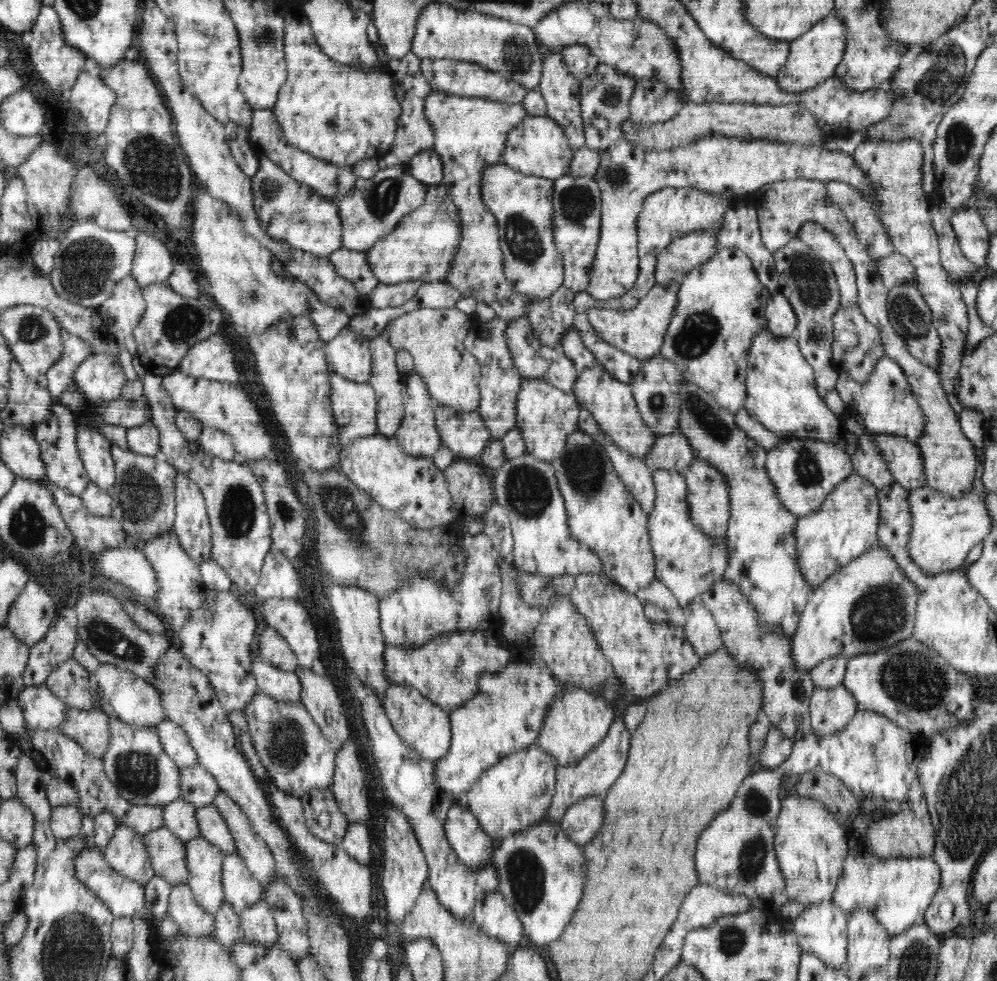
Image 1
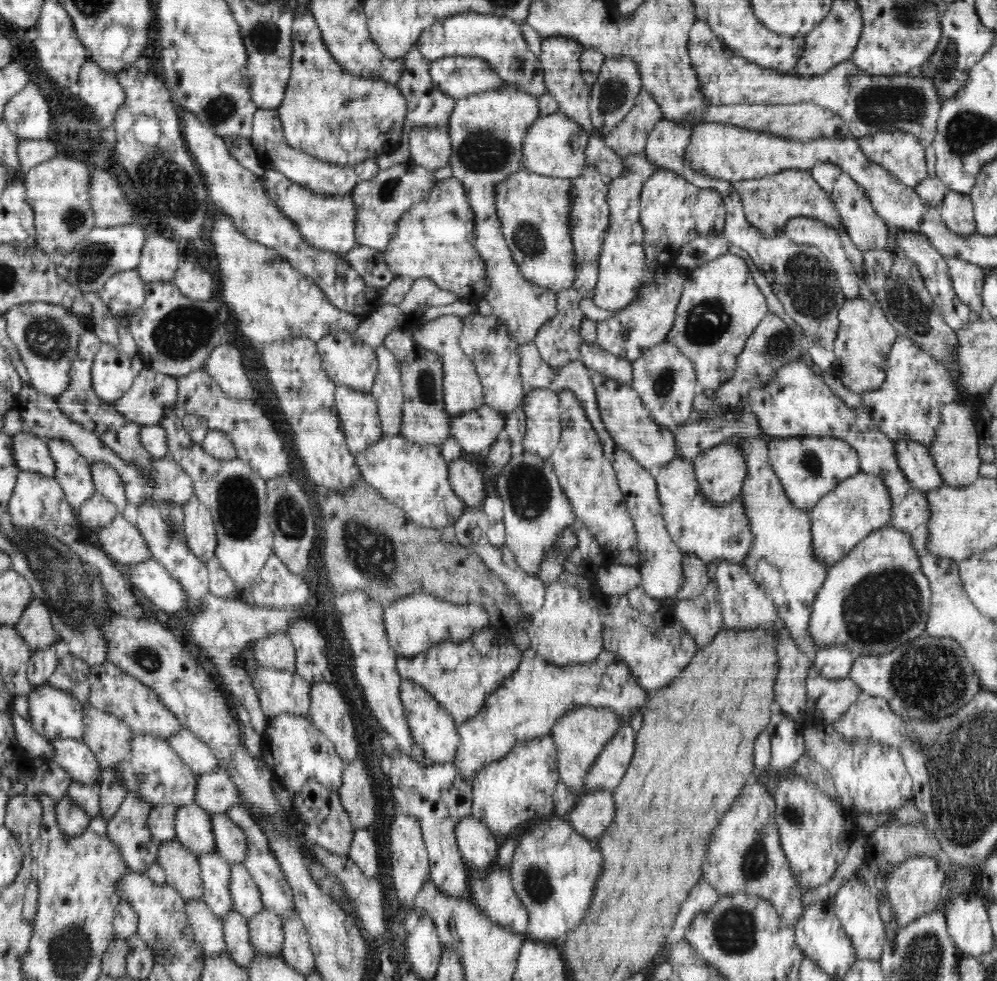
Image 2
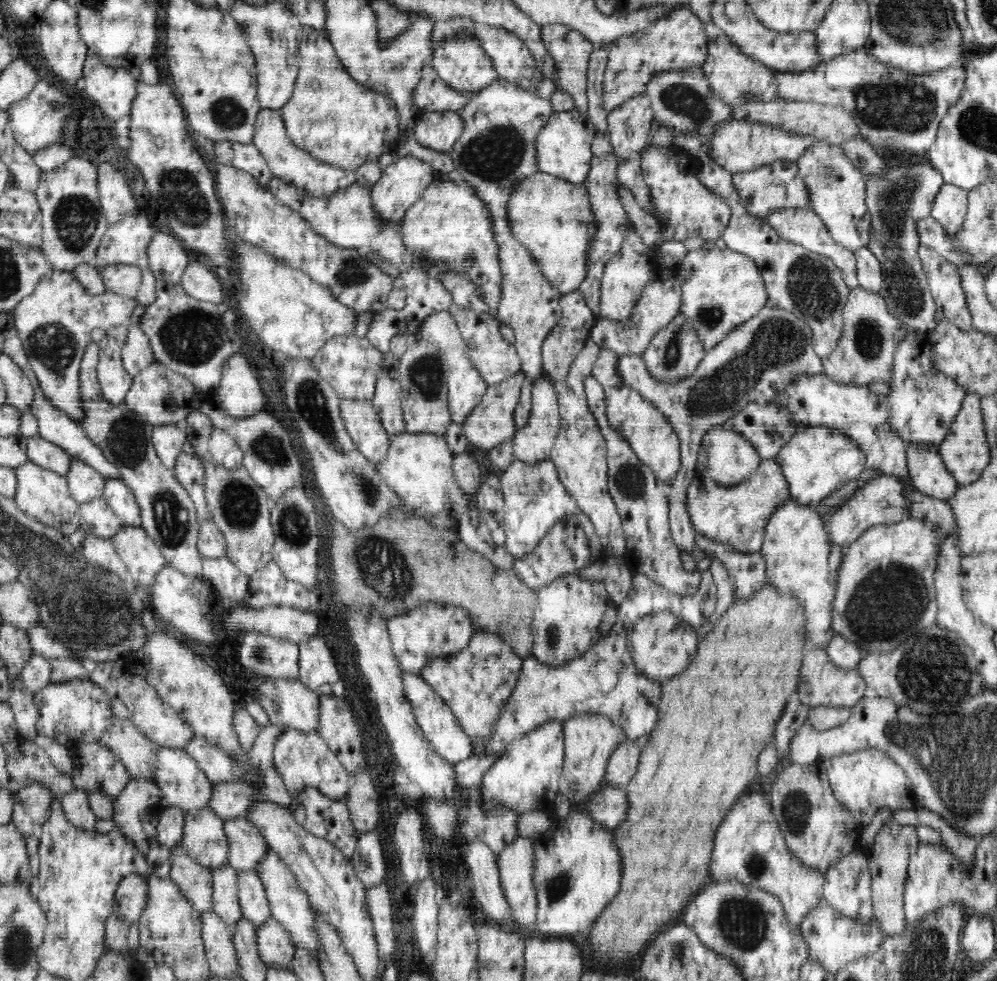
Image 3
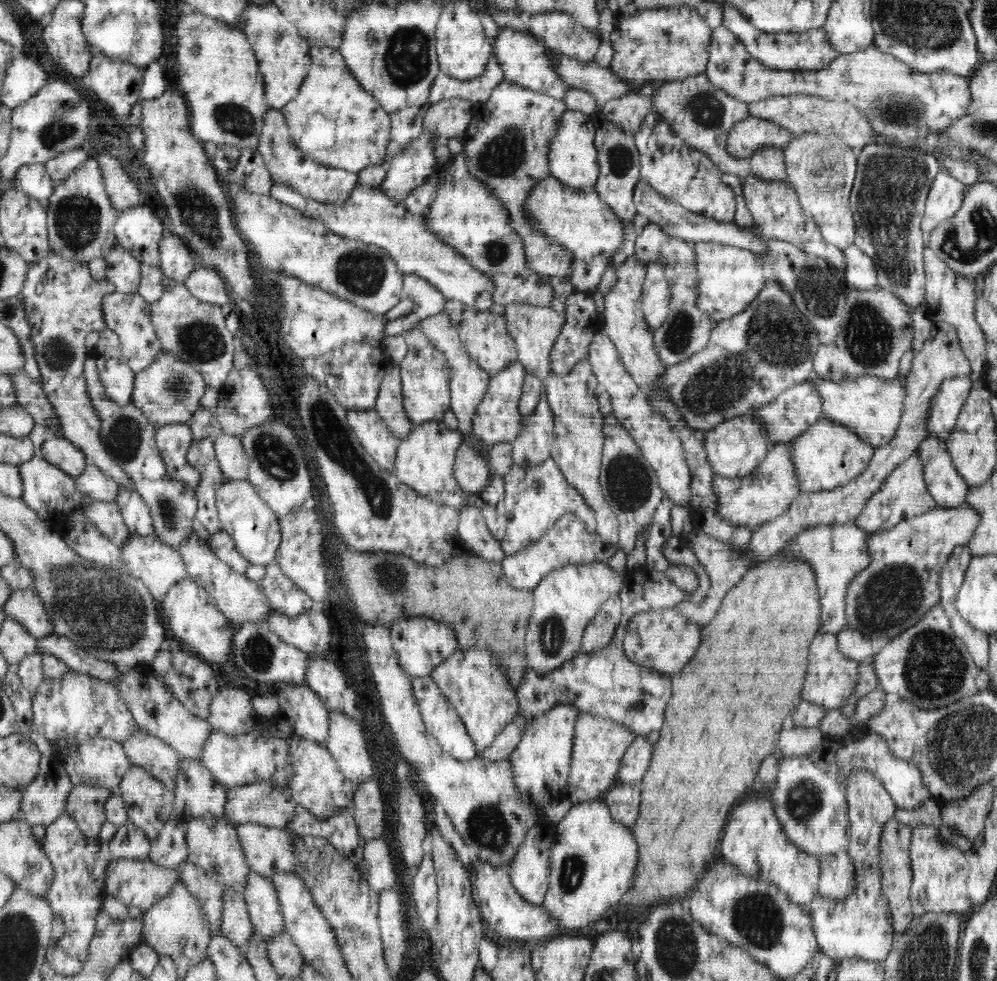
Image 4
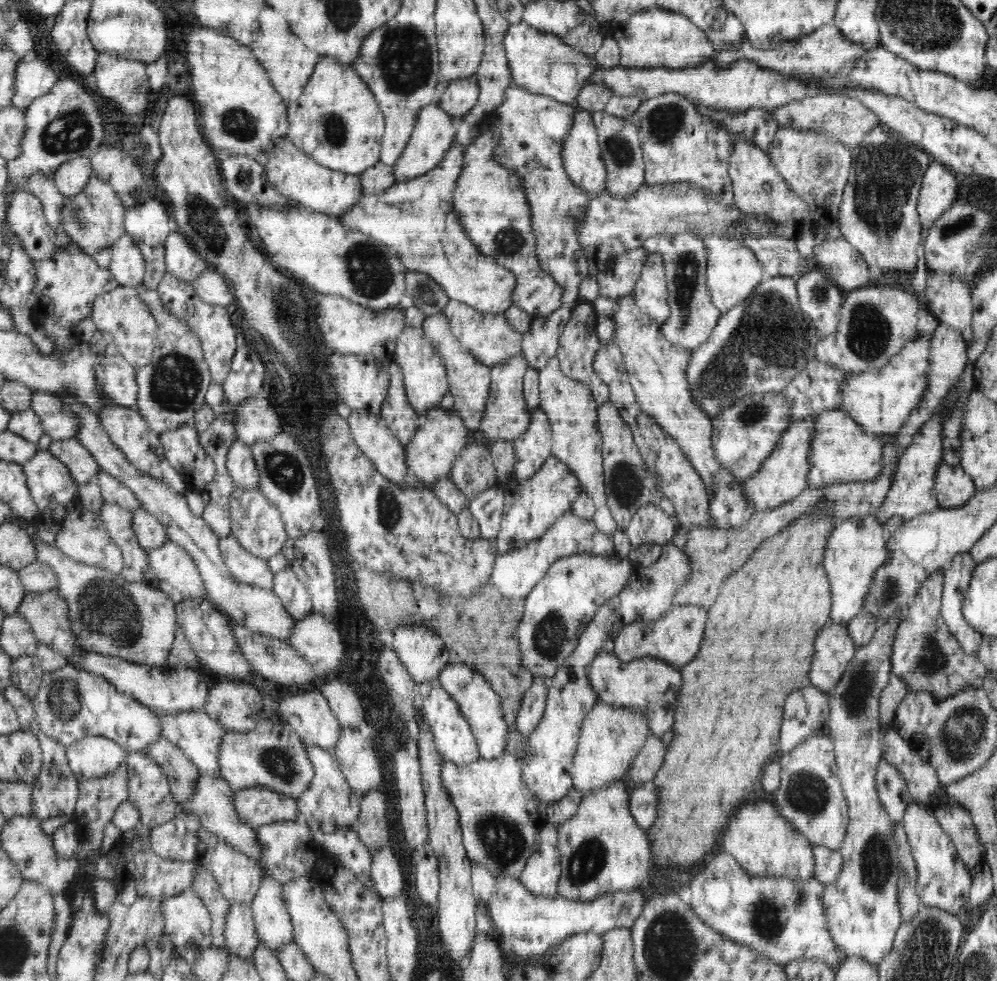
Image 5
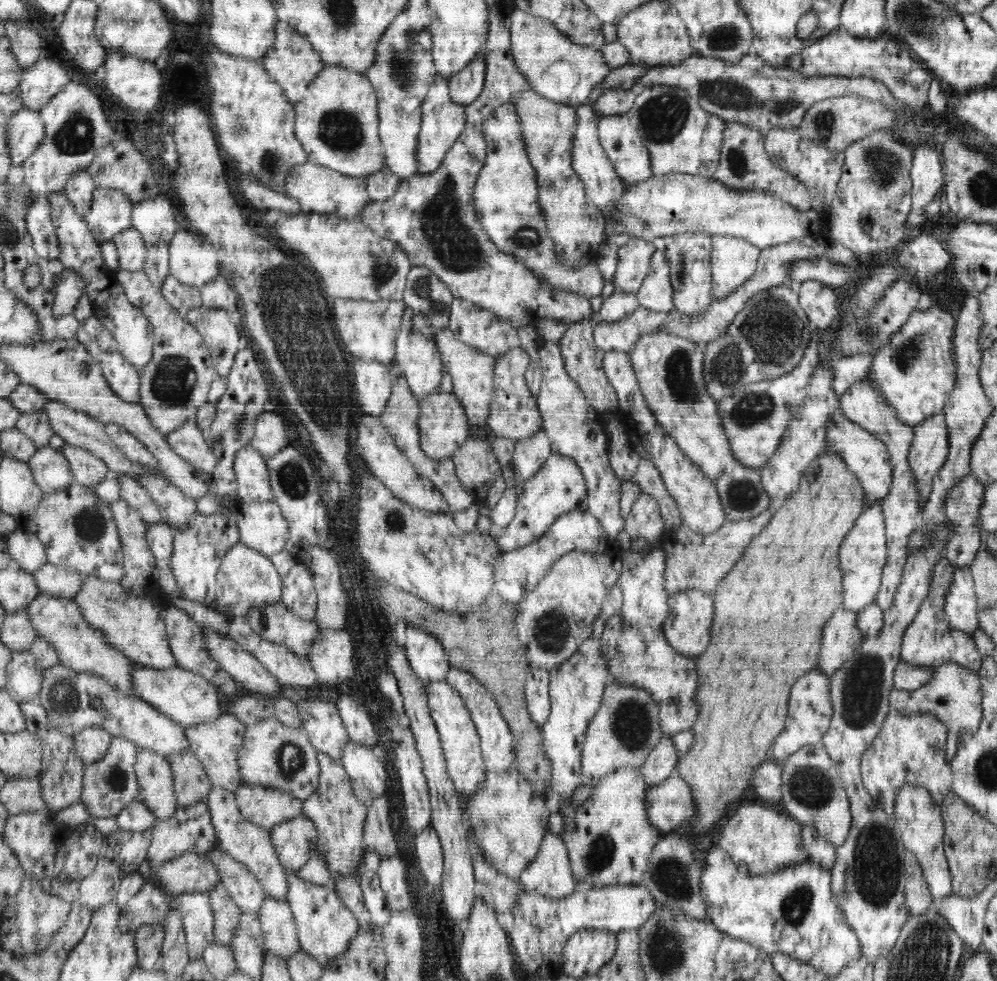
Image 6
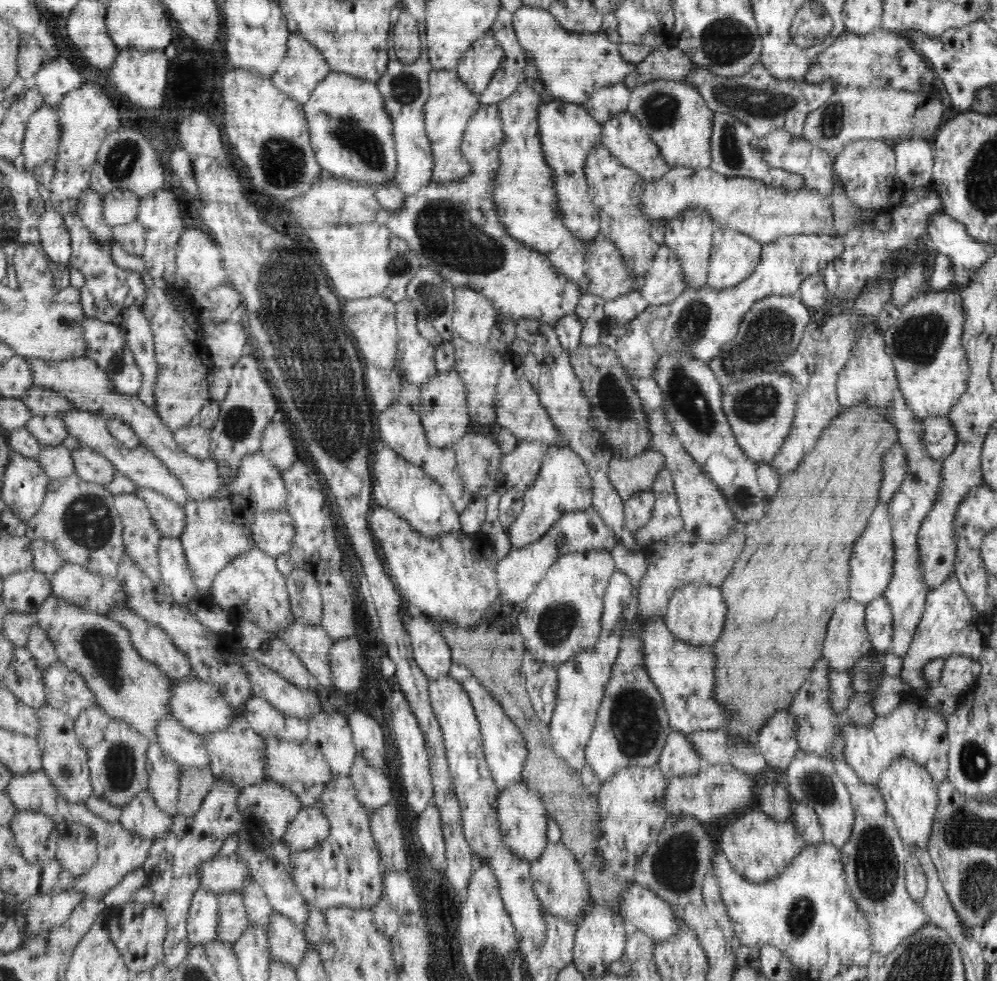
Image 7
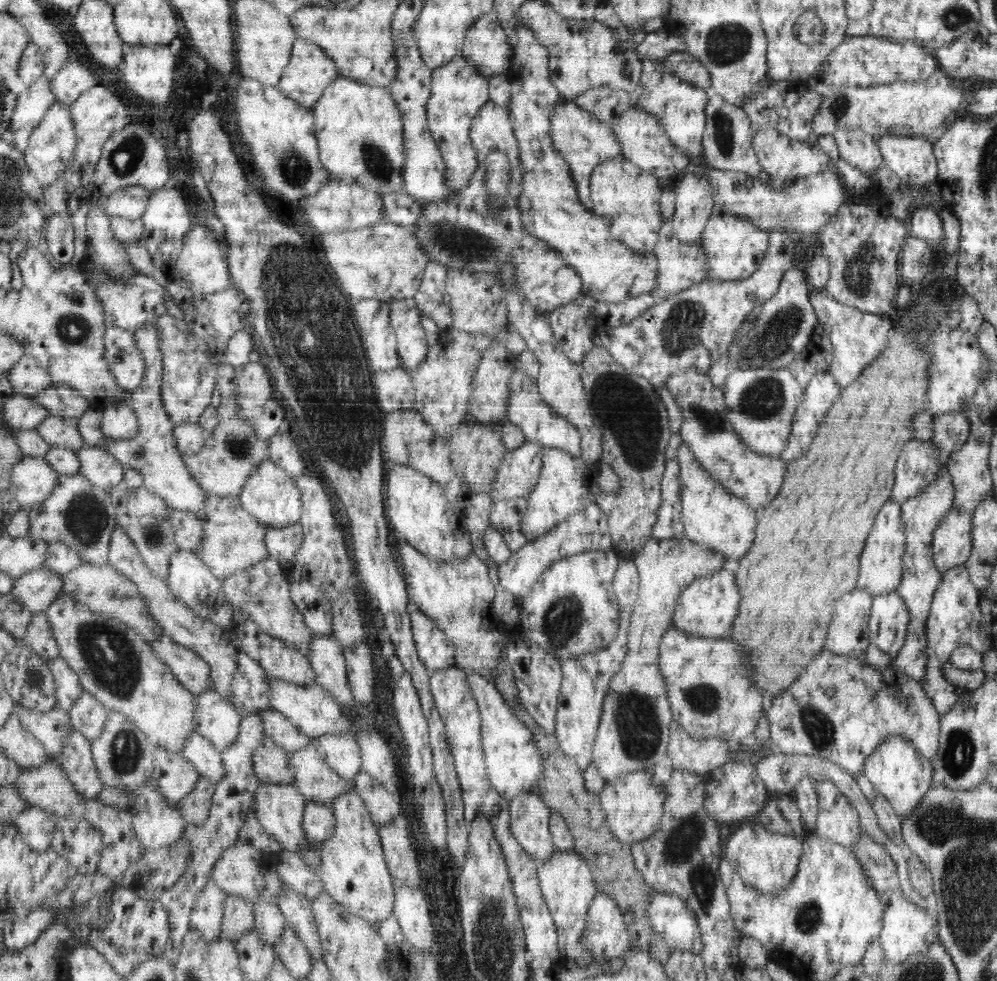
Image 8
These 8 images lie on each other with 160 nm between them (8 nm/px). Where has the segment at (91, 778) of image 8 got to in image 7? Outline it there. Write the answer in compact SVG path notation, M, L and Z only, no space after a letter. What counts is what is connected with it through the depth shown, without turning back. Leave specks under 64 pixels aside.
M47 702L37 709L41 724L37 734L37 743L41 750L42 769L58 787L60 795L68 803L82 804L93 795L90 769L87 763L87 748L80 742L76 734L73 719L68 718L61 710L50 706Z

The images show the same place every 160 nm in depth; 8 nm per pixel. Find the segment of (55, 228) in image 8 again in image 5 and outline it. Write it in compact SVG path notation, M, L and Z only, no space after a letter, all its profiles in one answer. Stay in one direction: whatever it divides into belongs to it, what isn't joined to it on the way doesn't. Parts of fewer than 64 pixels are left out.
M19 190L10 198L7 221L21 238L25 251L32 260L50 258L58 251L57 236L48 224L43 204L28 190Z

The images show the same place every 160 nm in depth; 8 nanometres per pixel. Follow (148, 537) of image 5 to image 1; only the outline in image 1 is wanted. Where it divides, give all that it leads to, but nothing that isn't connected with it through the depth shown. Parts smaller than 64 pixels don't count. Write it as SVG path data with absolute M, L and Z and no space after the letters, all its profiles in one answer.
M78 425L76 445L90 482L105 491L114 486L115 464L111 454L111 443L106 437L96 429Z

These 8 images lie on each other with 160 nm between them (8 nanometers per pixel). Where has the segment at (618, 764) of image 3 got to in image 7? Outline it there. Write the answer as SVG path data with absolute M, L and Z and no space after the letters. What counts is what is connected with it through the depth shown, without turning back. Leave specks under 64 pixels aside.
M671 730L657 765L664 776L671 778L695 775L700 772L705 763L686 733Z

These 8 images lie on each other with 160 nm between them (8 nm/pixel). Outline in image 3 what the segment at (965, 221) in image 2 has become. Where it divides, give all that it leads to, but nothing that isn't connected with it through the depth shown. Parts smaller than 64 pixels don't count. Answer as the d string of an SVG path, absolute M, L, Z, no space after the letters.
M944 182L932 202L929 215L938 221L950 235L954 234L966 218L969 191Z

